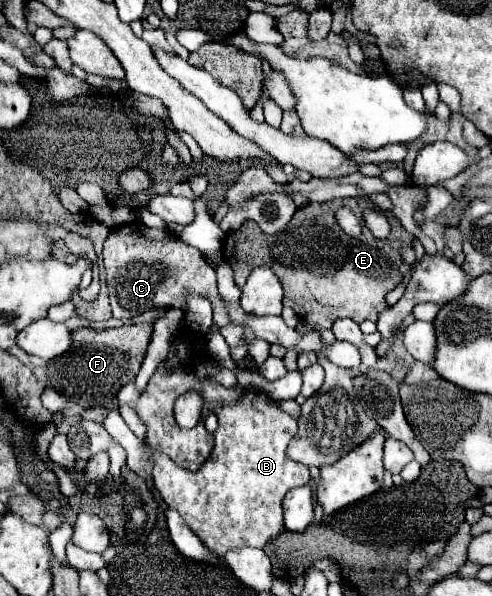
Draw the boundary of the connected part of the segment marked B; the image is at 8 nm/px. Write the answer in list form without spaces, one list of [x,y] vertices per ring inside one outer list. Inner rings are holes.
[[[244,388],[244,394],[234,404],[216,406],[214,414],[218,416],[218,430],[214,432],[214,448],[210,458],[198,472],[188,472],[172,462],[172,458],[152,458],[154,486],[160,492],[162,500],[180,512],[184,522],[194,530],[194,534],[212,548],[214,554],[224,556],[232,548],[240,546],[266,546],[270,540],[284,532],[282,518],[282,500],[284,496],[298,486],[310,482],[310,472],[306,466],[288,458],[286,448],[290,440],[298,434],[298,422],[284,414],[278,402],[270,400],[262,390]]]

